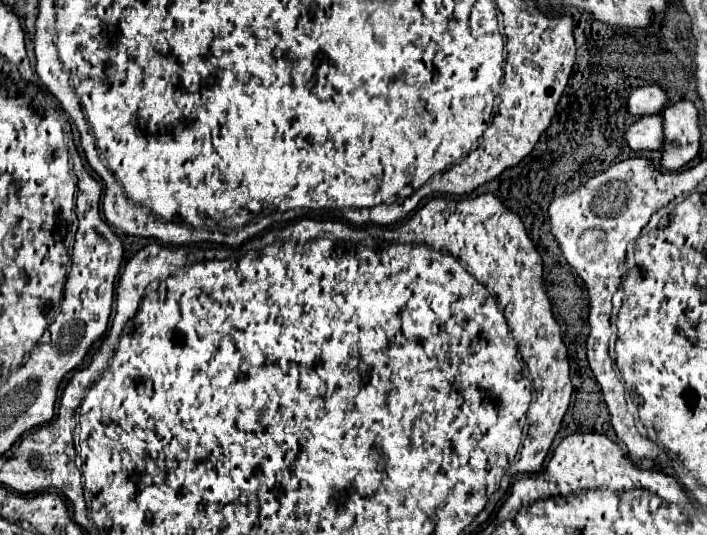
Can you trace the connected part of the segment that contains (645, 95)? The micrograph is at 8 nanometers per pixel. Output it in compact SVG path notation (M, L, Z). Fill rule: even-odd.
M648 85L648 87L638 87L630 93L628 99L628 111L632 115L644 117L644 115L654 115L662 113L662 107L666 107L668 95L662 87L658 85Z

